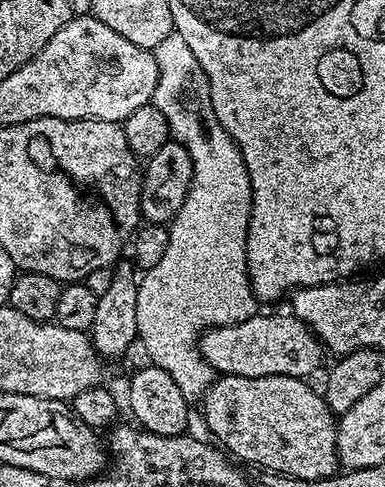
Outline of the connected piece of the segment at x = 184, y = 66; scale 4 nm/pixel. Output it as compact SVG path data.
M172 32L161 39L154 49L157 59L159 78L151 96L151 104L165 115L165 123L169 123L171 137L189 151L189 159L193 159L193 183L189 187L189 195L185 195L185 203L181 203L181 211L170 223L167 230L167 246L165 255L161 255L157 267L146 270L139 281L137 291L137 338L147 352L146 360L150 364L167 371L173 383L181 387L181 395L189 403L195 403L204 396L217 379L211 364L199 352L199 340L208 329L218 329L221 325L236 325L256 312L257 302L251 293L251 284L247 274L247 228L251 218L251 184L249 171L245 167L245 159L237 147L237 143L221 127L217 115L213 111L213 99L209 95L209 79L205 71L201 71L201 63L193 55L189 43L180 33Z

